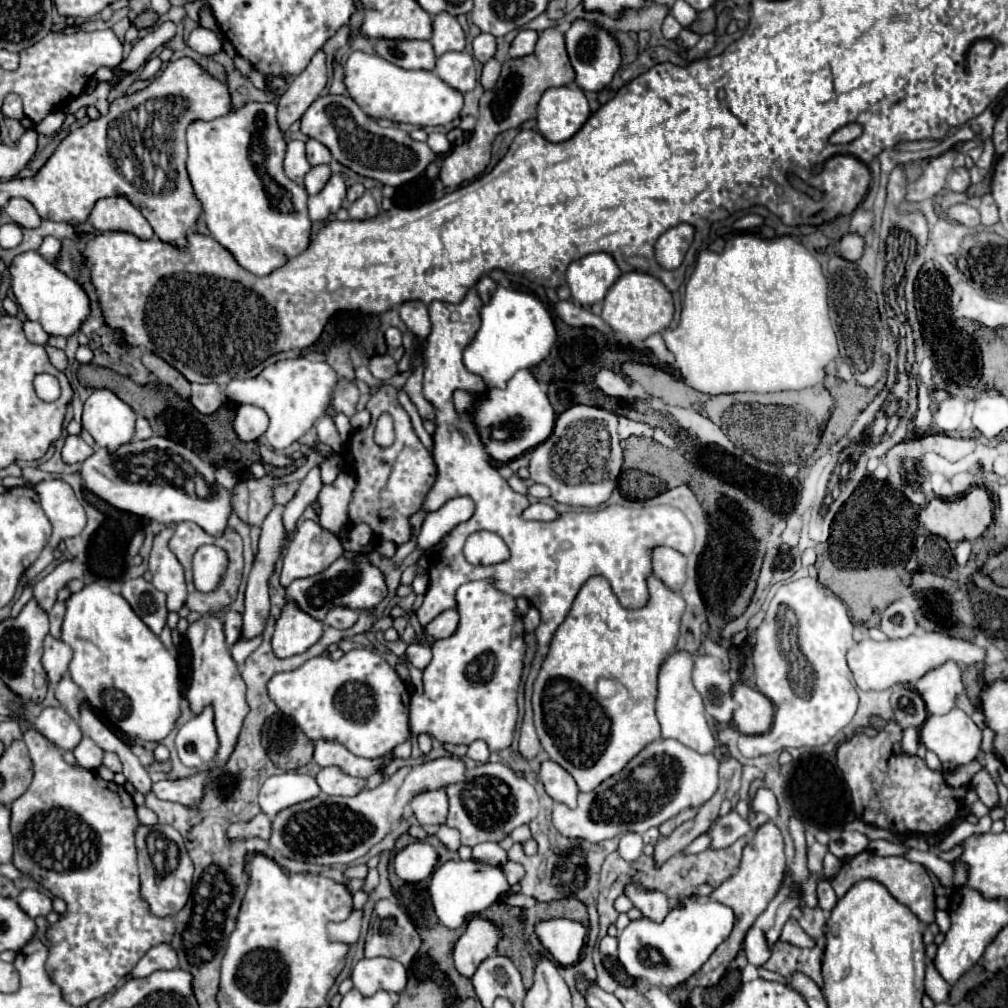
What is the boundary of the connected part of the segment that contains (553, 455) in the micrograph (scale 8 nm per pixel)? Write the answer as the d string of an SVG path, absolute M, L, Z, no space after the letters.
M584 404L568 408L558 416L552 436L528 452L530 478L546 484L560 504L584 508L604 504L616 490L622 468L622 444L616 426L618 416L608 410Z

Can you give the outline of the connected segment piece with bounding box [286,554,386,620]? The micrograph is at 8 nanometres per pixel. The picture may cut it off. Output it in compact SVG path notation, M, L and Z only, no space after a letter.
M362 554L358 564L348 562L344 556L338 558L330 568L320 572L318 576L306 578L306 580L296 580L286 588L286 602L294 602L302 612L316 620L324 620L326 612L338 604L348 606L348 608L372 608L376 606L382 598L386 596L386 582L382 572L368 562L368 556Z

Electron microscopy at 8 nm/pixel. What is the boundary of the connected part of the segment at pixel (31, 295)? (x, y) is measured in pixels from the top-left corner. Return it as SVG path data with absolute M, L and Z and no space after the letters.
M34 250L18 254L10 262L8 270L16 302L30 320L40 322L42 328L54 336L70 336L80 330L80 324L90 314L90 302L86 292L74 280L70 280L64 272L60 272L54 264L46 262Z

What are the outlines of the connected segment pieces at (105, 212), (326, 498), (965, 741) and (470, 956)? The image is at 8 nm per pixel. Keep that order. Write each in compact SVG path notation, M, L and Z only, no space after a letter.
M124 196L100 198L90 212L90 222L98 232L110 230L126 230L136 234L142 240L154 238L154 232L142 212L132 206Z
M342 472L332 484L324 484L318 502L322 506L320 512L320 526L334 536L342 536L348 530L348 516L346 508L354 490L354 476L350 472Z
M954 708L942 716L930 716L920 728L920 742L926 746L926 750L934 752L940 758L940 762L952 762L956 766L964 766L978 758L982 732L960 708Z
M474 918L468 922L466 932L458 938L454 946L454 964L456 970L462 976L472 976L478 968L478 964L486 958L496 954L496 944L500 940L500 930L484 920L484 918Z

